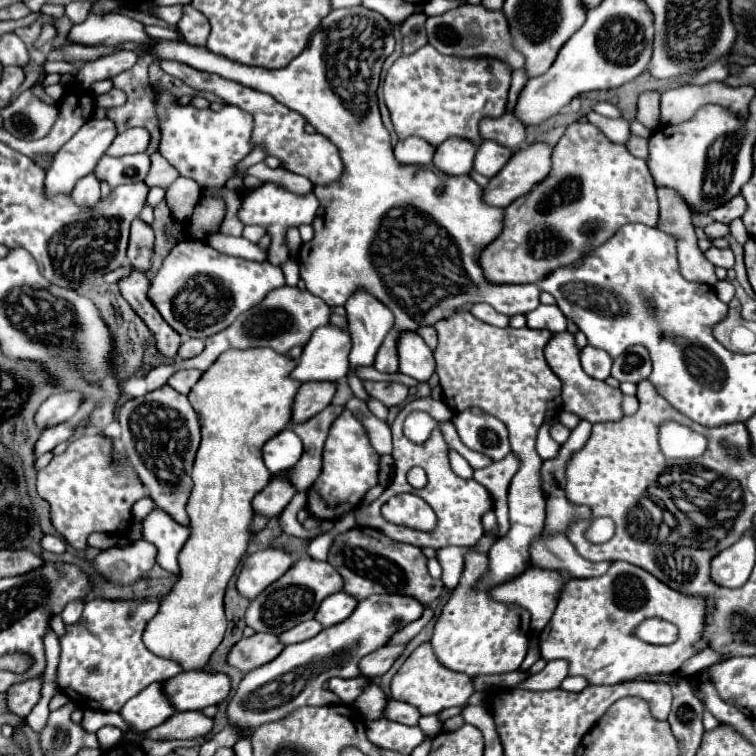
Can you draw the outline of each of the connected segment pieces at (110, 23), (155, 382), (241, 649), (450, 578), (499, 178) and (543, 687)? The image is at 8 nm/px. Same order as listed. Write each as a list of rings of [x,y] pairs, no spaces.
[[[89,13],[87,21],[71,27],[67,39],[81,45],[119,45],[123,41],[145,43],[149,35],[139,21],[123,13]]]
[[[159,365],[159,367],[151,369],[151,371],[147,373],[147,377],[145,377],[147,389],[153,391],[155,387],[163,387],[163,385],[167,383],[167,379],[169,379],[177,369],[181,369],[181,367],[179,367],[179,365]]]
[[[255,633],[253,637],[243,637],[227,655],[227,661],[241,669],[243,673],[249,673],[271,659],[275,659],[285,645],[279,641],[277,635],[271,633]]]
[[[443,547],[437,551],[437,561],[443,569],[441,581],[445,583],[447,589],[455,589],[461,573],[463,573],[463,555],[467,553],[467,547]]]
[[[539,141],[513,153],[503,171],[499,171],[499,175],[495,175],[485,187],[485,203],[507,207],[533,185],[543,181],[551,169],[551,151],[551,145]]]
[[[549,661],[543,671],[525,679],[525,683],[517,683],[515,687],[525,687],[527,691],[553,691],[559,689],[561,681],[567,677],[565,661]]]

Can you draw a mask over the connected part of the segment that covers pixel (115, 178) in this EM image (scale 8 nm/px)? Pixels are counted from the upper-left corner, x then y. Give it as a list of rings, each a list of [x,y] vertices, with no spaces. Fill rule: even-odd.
[[[147,153],[123,155],[123,157],[101,157],[95,175],[99,181],[107,181],[109,187],[117,187],[123,183],[141,183],[149,173],[151,161]]]

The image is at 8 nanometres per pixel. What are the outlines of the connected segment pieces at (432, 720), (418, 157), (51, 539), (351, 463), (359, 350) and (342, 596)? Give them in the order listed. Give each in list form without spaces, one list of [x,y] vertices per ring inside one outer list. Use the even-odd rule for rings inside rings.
[[[429,715],[429,717],[421,717],[419,727],[421,727],[429,737],[435,737],[437,733],[443,731],[443,721],[439,719],[439,715]]]
[[[407,137],[395,145],[395,157],[407,165],[429,165],[433,161],[435,147],[419,137]]]
[[[45,535],[41,545],[43,545],[45,551],[51,551],[51,553],[65,553],[65,549],[67,549],[65,539],[57,537],[57,535]]]
[[[343,411],[339,419],[333,423],[329,437],[323,449],[323,471],[315,485],[309,489],[309,503],[307,509],[313,517],[335,521],[343,513],[355,509],[363,495],[377,485],[377,471],[379,471],[379,453],[371,447],[363,425],[355,419],[351,411]]]
[[[357,291],[345,309],[353,339],[349,355],[349,373],[353,373],[355,367],[371,367],[375,363],[379,347],[393,327],[393,313],[365,291]]]
[[[339,591],[339,593],[329,595],[319,605],[319,611],[315,613],[315,619],[323,627],[331,627],[331,625],[337,625],[343,619],[347,619],[353,613],[355,607],[357,607],[357,599],[353,595],[347,595],[345,591]]]

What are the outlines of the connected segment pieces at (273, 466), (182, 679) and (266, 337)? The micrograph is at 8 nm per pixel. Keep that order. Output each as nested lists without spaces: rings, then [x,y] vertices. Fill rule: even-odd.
[[[291,429],[281,431],[263,447],[263,461],[271,473],[279,473],[283,469],[293,467],[301,455],[303,443]]]
[[[201,669],[183,671],[165,683],[165,693],[177,711],[205,709],[219,705],[231,691],[231,677],[225,673],[207,673]]]
[[[283,285],[283,287],[267,293],[267,297],[261,303],[257,303],[255,307],[251,307],[251,311],[245,311],[243,315],[239,315],[239,319],[235,319],[235,323],[231,327],[227,327],[227,331],[211,335],[207,339],[205,351],[193,359],[187,359],[183,363],[183,369],[205,371],[227,349],[271,347],[277,353],[287,353],[295,345],[305,345],[317,327],[329,323],[329,315],[331,315],[331,309],[323,303],[323,299],[311,295],[309,291],[301,291],[299,287]]]

